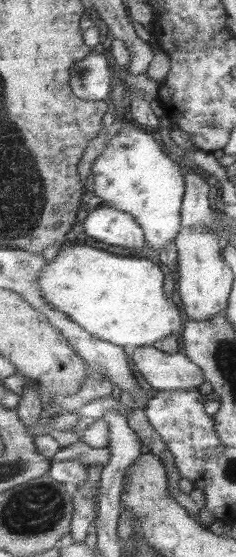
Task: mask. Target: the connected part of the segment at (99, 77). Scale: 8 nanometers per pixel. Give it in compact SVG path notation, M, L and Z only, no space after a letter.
M91 52L73 65L70 79L72 90L81 99L95 102L107 99L111 94L111 73L115 67L109 65L105 55Z

